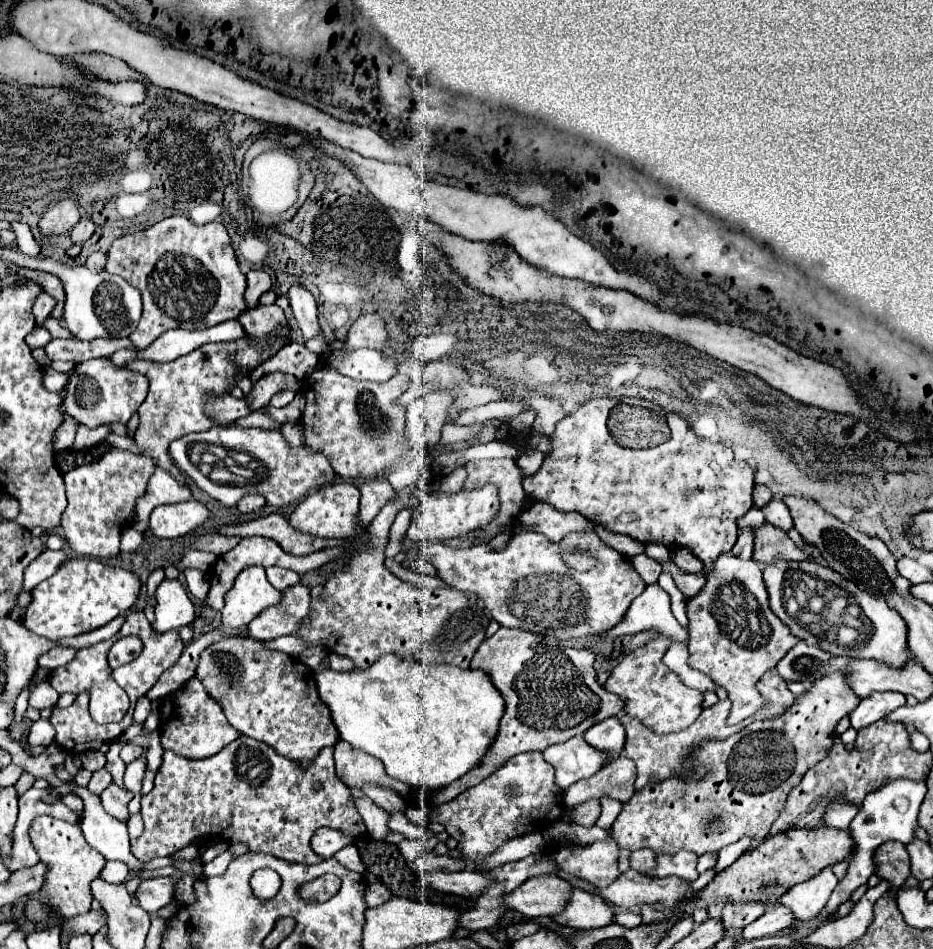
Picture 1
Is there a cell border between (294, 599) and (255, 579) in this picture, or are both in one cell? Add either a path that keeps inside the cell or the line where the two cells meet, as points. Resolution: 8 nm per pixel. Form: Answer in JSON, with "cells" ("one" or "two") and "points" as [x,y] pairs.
{"cells":"two","points":[[245,634],[246,627],[248,627],[249,622],[253,618],[263,613],[264,610],[280,605],[284,601],[284,593],[282,591]]}

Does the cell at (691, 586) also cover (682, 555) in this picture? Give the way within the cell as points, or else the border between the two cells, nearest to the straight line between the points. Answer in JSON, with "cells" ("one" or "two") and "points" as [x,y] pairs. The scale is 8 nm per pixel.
{"cells":"two","points":[[672,559],[673,562],[677,564],[677,568],[681,572],[684,572],[685,574],[705,572]]}

